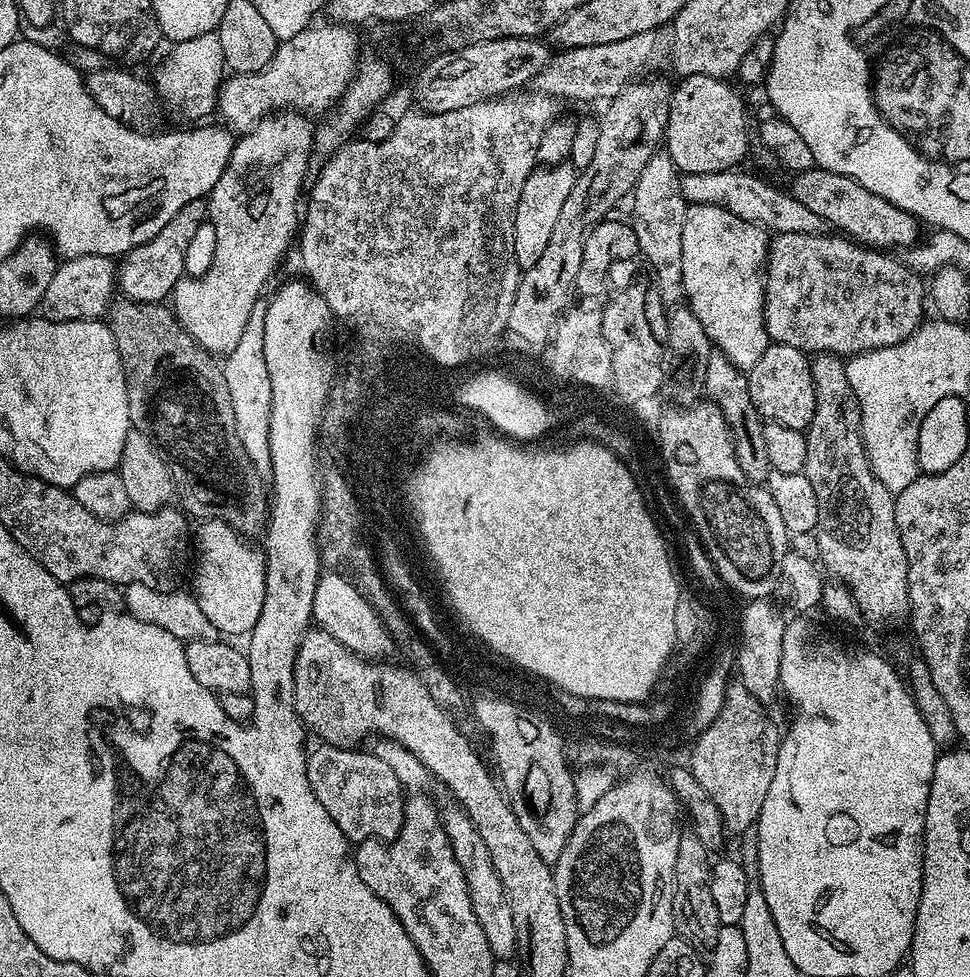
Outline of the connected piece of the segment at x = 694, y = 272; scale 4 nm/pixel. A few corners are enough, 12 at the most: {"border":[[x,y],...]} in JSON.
{"border":[[716,205],[682,226],[684,300],[733,366],[764,326],[769,233]]}

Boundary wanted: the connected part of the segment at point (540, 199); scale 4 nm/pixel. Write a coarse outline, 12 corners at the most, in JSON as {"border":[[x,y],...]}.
{"border":[[571,163],[528,175],[514,218],[521,270],[549,251],[575,184]]}

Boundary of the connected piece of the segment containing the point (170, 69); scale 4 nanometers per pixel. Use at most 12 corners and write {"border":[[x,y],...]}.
{"border":[[216,32],[177,40],[156,72],[161,101],[217,111],[226,79]]}

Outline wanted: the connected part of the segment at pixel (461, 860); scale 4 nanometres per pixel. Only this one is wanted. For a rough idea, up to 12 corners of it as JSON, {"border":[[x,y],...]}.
{"border":[[455,802],[440,825],[497,960],[518,952],[514,910],[482,834]]}

